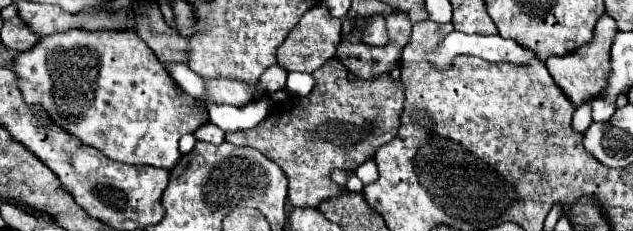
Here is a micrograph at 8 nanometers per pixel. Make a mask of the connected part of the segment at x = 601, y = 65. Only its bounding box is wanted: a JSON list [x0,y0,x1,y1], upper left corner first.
[545,16,617,104]

